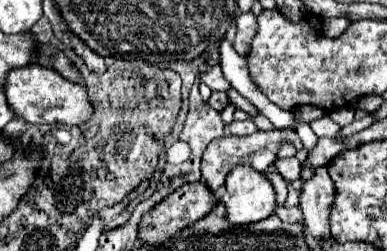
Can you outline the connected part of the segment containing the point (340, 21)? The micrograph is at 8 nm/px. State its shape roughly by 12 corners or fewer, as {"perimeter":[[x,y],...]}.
{"perimeter":[[346,17],[324,19],[322,33],[328,39],[340,37],[348,29]]}

